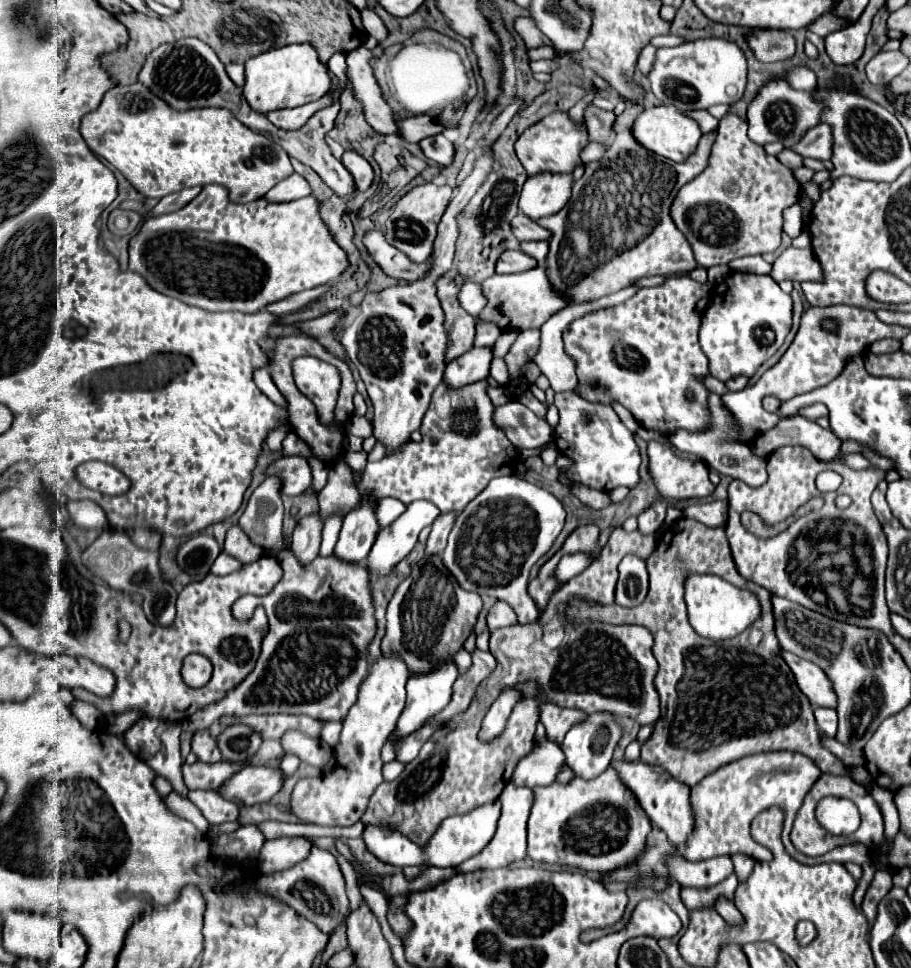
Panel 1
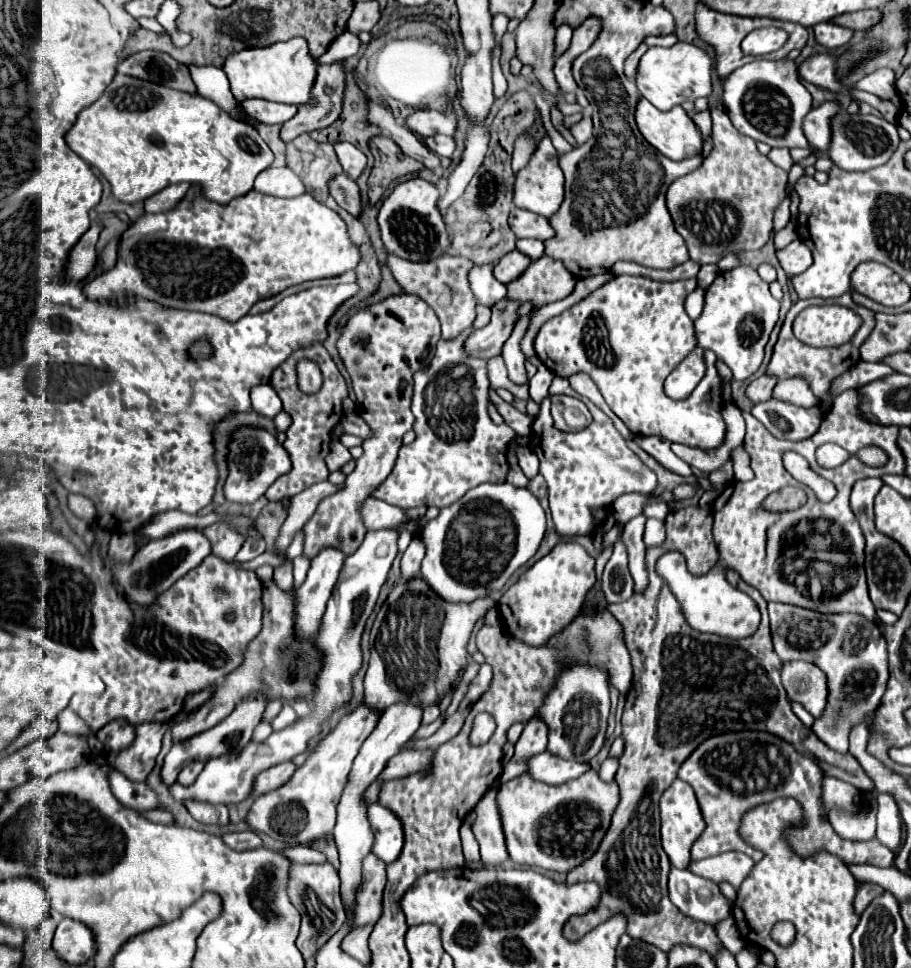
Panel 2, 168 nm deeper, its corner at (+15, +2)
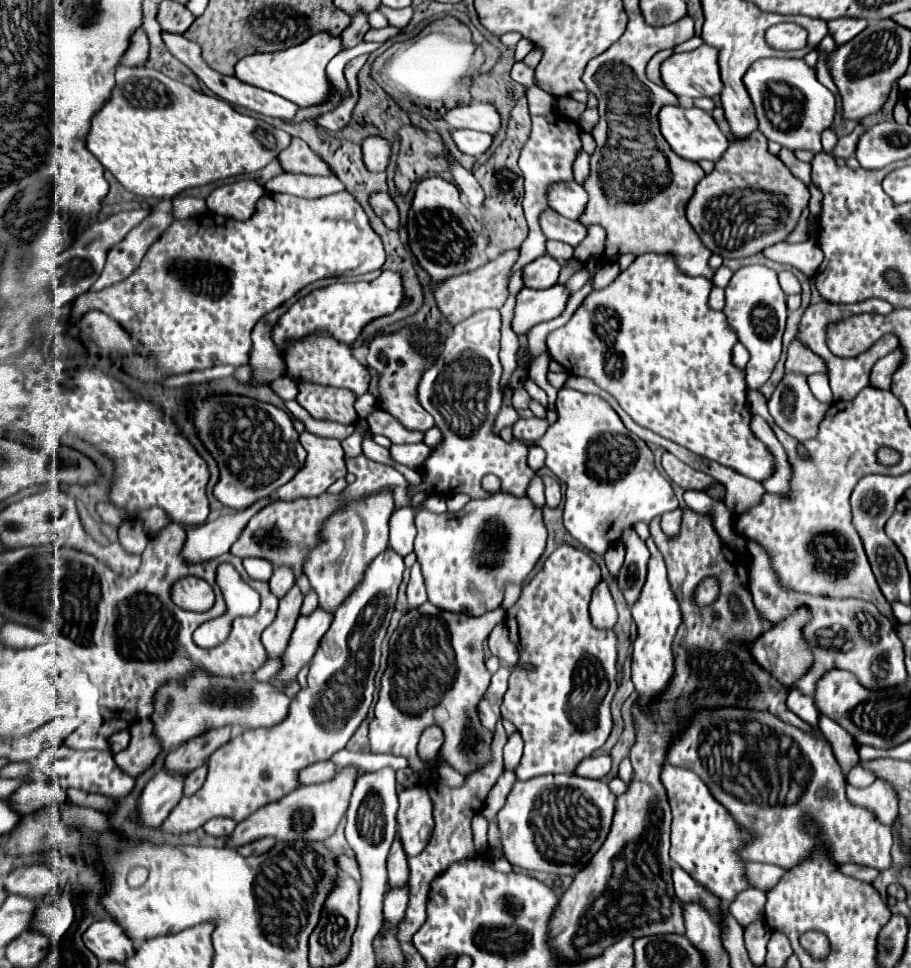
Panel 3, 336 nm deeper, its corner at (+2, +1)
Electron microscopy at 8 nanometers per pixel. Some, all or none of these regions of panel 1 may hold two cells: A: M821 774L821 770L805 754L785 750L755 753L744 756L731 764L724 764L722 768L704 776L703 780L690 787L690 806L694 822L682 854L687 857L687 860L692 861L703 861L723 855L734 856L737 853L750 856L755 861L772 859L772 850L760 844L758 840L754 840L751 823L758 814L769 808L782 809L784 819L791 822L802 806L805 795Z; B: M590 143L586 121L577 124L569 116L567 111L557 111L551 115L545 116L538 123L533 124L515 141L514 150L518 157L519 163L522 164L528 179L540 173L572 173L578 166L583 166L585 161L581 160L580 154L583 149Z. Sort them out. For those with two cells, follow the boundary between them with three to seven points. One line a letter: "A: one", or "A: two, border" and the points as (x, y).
A: one
B: one

